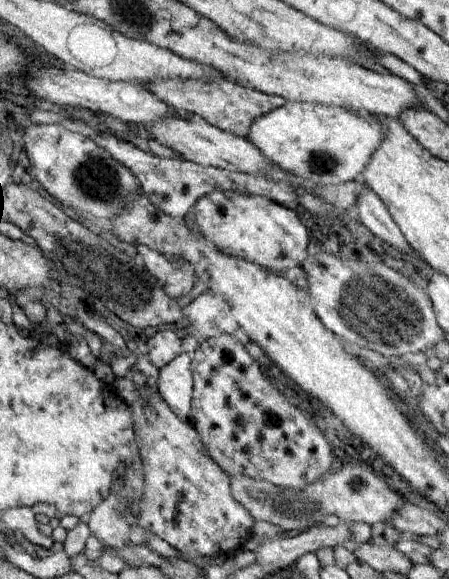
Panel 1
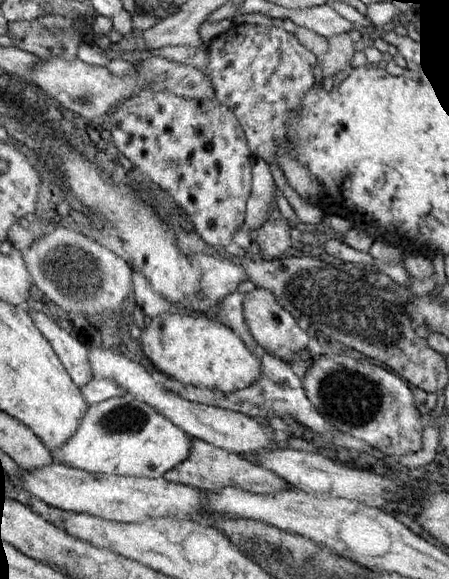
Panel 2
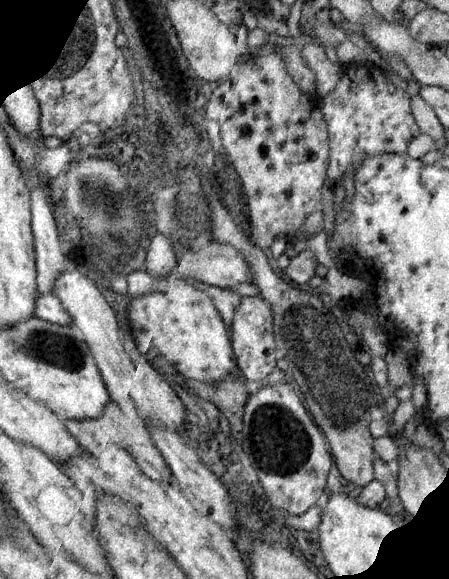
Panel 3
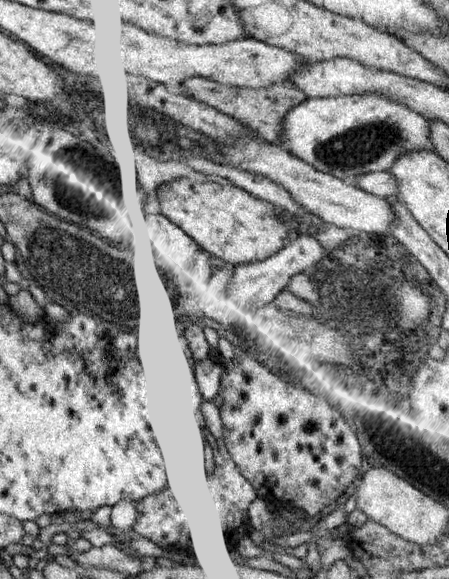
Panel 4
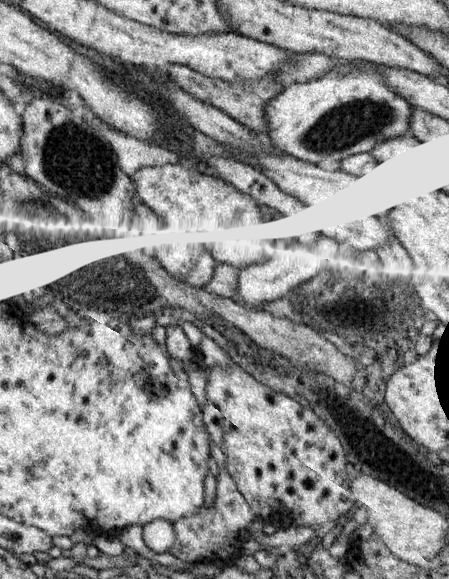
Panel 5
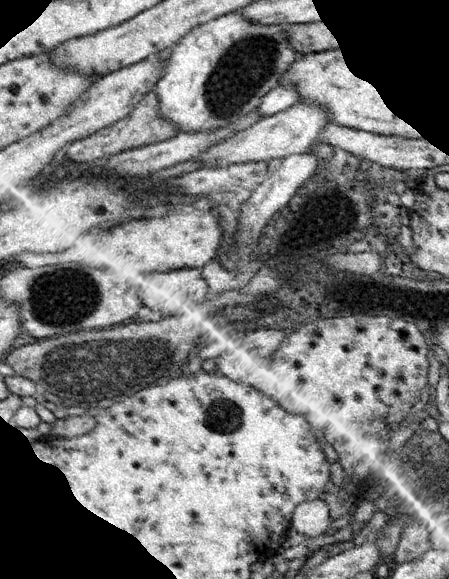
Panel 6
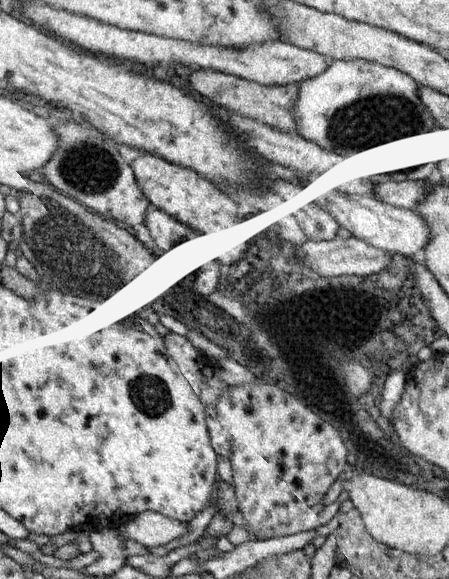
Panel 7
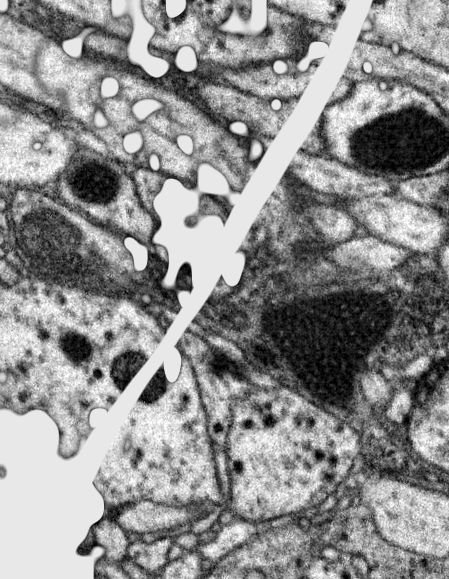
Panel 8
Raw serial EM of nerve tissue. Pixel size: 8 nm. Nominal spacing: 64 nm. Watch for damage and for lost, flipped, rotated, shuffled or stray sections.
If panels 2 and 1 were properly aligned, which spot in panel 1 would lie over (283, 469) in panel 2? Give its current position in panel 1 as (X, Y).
(163, 107)

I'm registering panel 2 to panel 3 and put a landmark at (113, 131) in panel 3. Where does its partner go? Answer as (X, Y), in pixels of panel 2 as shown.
(47, 210)

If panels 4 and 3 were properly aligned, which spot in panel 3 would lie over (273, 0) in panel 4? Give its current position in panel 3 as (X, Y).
(43, 520)

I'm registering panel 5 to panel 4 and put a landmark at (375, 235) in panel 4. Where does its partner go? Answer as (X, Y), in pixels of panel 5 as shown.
(355, 251)

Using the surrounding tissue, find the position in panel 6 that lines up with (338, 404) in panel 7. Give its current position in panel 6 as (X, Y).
(375, 293)

